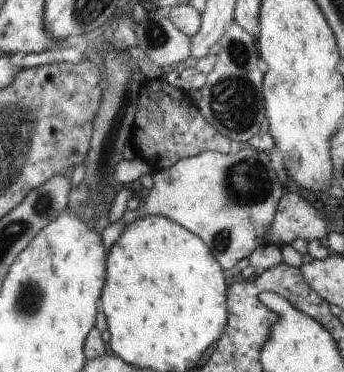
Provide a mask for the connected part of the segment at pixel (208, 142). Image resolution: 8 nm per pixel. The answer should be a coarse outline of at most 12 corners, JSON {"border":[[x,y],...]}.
{"border":[[165,77],[141,83],[129,143],[154,172],[206,151],[221,135]]}

